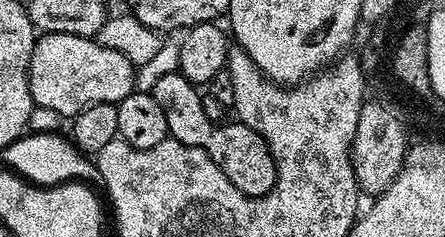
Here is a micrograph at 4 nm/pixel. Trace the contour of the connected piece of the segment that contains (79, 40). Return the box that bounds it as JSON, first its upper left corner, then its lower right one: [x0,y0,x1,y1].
[28,32,137,118]

